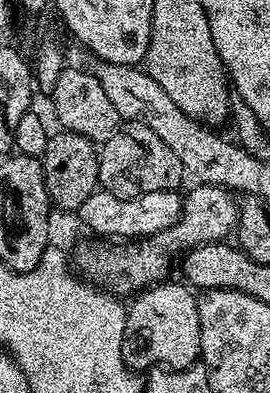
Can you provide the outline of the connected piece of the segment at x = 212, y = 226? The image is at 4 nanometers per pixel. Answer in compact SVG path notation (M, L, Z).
M197 184L194 187L189 195L184 195L181 215L179 220L175 220L175 224L171 224L171 228L155 232L146 238L138 238L133 245L102 244L97 240L85 243L82 241L72 251L72 265L90 283L108 288L117 296L126 296L129 293L132 295L134 292L146 290L148 286L166 281L170 277L169 269L173 266L173 258L180 259L186 251L195 249L196 246L228 239L239 225L239 202L230 191L224 186Z

